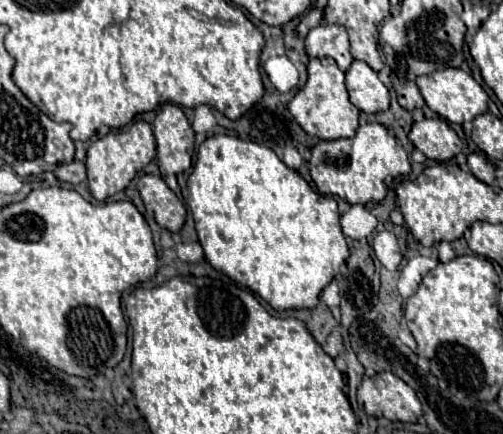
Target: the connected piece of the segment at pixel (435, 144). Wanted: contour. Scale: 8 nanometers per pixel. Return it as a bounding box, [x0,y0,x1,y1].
[408,118,462,162]

